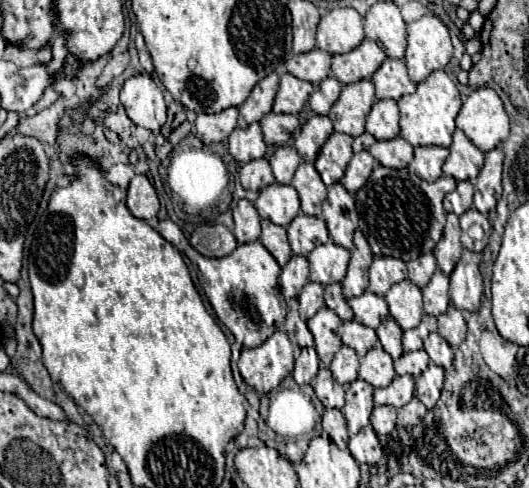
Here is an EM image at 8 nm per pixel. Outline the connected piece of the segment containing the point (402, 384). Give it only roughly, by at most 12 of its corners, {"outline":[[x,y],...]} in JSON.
{"outline":[[397,376],[375,390],[375,404],[405,406],[415,394],[413,376]]}

